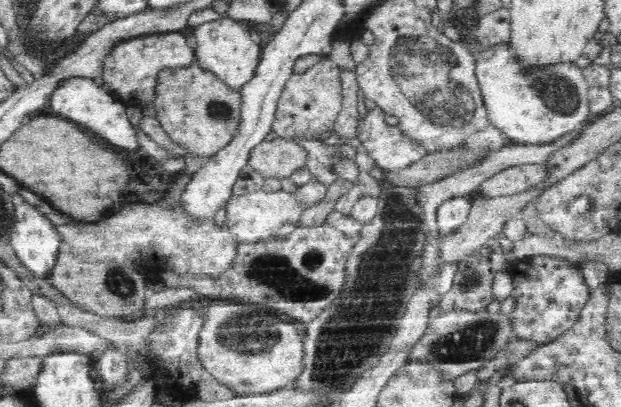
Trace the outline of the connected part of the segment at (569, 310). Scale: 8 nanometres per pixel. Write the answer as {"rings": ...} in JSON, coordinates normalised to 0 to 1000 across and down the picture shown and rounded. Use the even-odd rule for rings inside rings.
{"rings":[[[865,627],[831,639],[818,656],[818,671],[828,683],[824,727],[831,732],[831,754],[823,769],[837,833],[874,848],[890,840],[926,801],[950,715],[939,668],[924,651],[908,634]]]}

